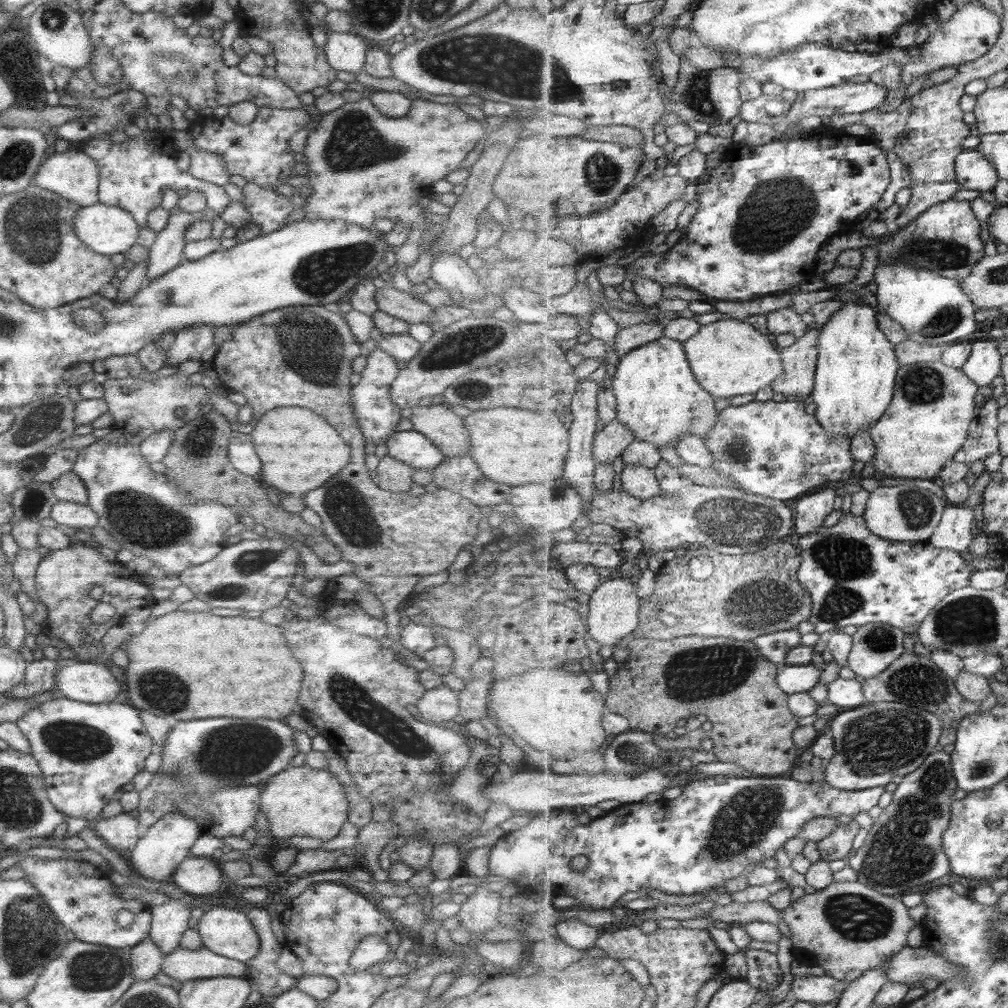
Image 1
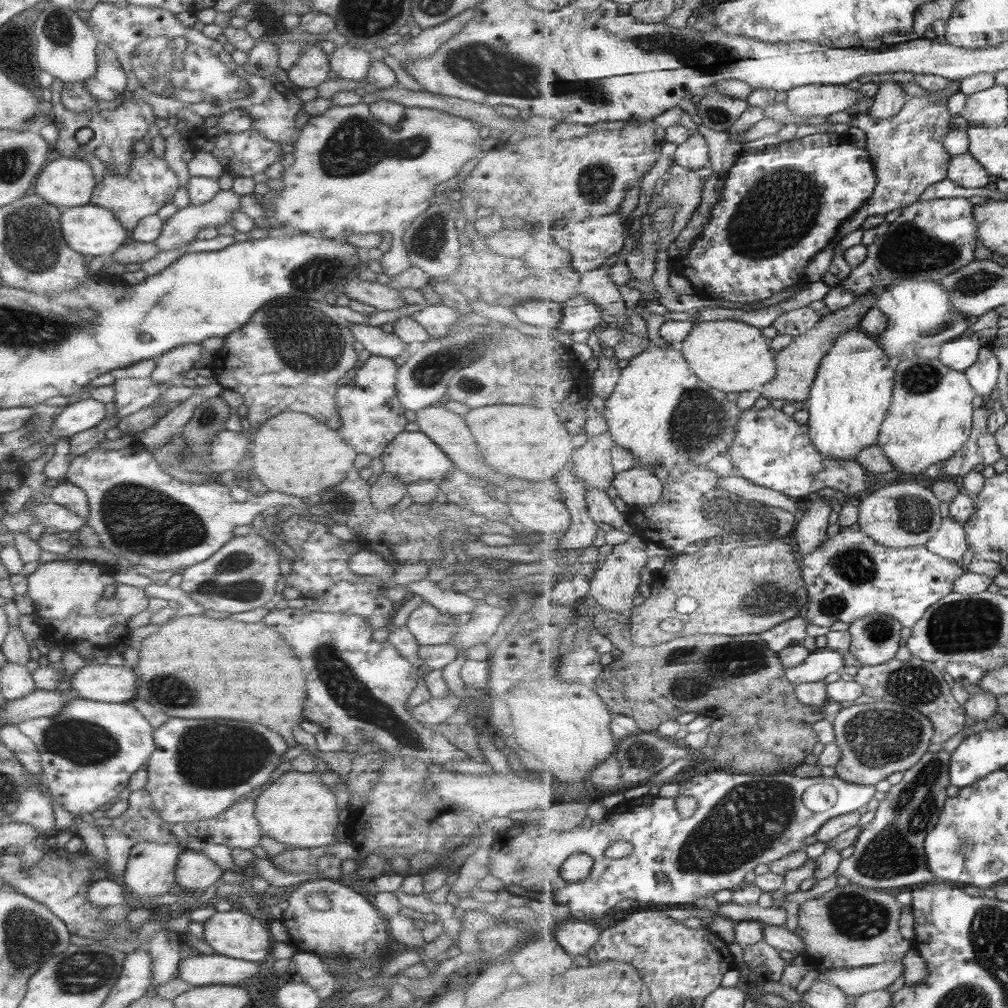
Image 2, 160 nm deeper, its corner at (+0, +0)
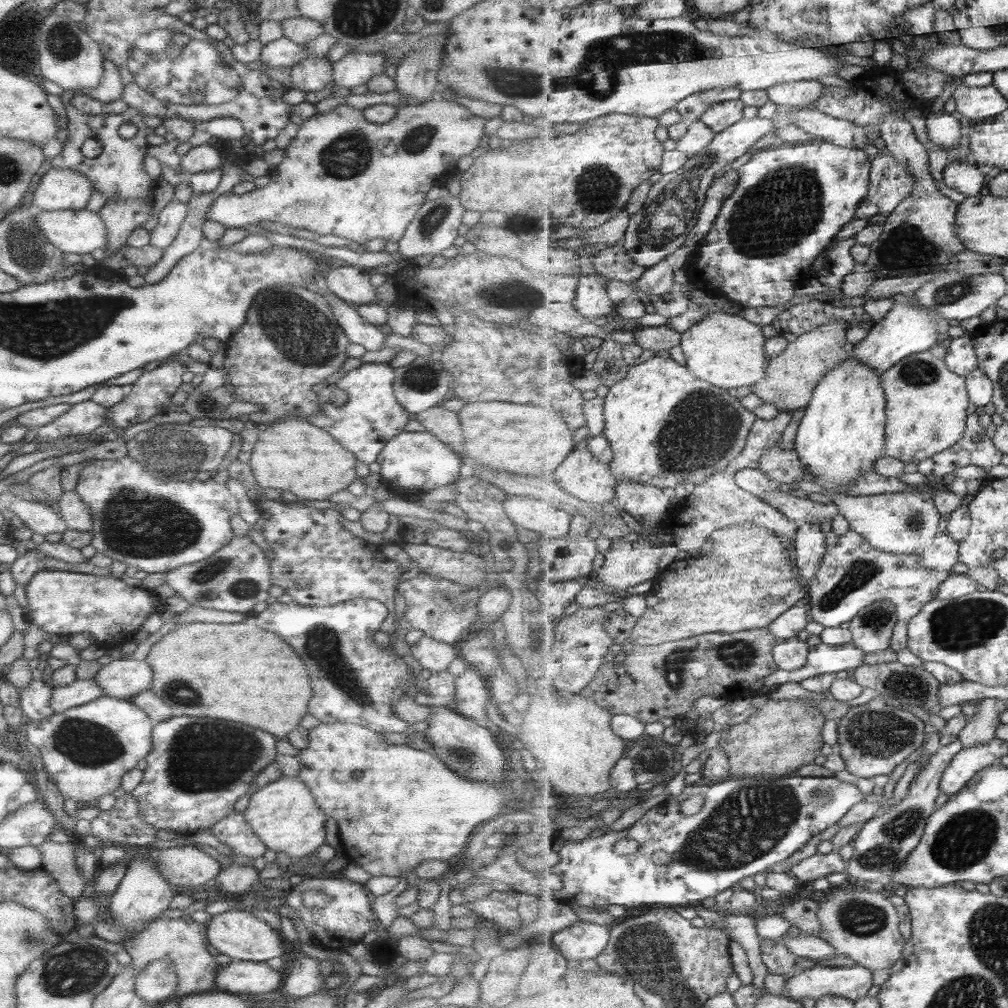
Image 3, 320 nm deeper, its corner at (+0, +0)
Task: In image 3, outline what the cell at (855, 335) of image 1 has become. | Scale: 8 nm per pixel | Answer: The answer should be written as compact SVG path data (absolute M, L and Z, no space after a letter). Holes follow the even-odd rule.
M850 354L845 363L821 379L811 402L804 408L805 414L799 422L794 442L806 472L810 472L825 490L843 495L852 482L874 470L875 463L886 455L886 404L882 374L863 365L853 354Z

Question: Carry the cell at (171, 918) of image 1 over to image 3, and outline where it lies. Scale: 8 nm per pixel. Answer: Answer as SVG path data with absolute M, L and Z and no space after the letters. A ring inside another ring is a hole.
M153 960L134 974L133 991L148 1007L173 998L176 976L168 960Z

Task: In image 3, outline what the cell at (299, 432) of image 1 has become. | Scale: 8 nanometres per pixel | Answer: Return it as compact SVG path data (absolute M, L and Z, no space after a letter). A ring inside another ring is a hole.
M275 420L273 426L259 432L249 460L251 474L261 489L285 490L278 494L299 503L323 504L332 494L345 489L356 475L353 469L356 458L347 452L321 428L315 428L303 420Z

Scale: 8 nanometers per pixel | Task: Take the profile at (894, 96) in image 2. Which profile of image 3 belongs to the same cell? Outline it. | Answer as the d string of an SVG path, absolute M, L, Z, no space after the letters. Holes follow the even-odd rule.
M888 114L879 128L886 149L914 176L914 189L899 204L884 224L884 233L870 248L871 257L867 264L875 270L878 279L923 275L935 268L951 264L951 260L967 250L959 239L959 203L943 196L937 187L929 166L929 152L923 142L915 136L911 122Z

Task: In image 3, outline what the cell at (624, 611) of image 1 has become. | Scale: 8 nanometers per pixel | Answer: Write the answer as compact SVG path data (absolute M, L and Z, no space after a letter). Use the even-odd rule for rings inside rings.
M650 540L623 541L616 544L606 555L603 566L594 580L601 581L611 588L626 592L631 586L653 581L659 574L659 562L663 553L657 543Z

